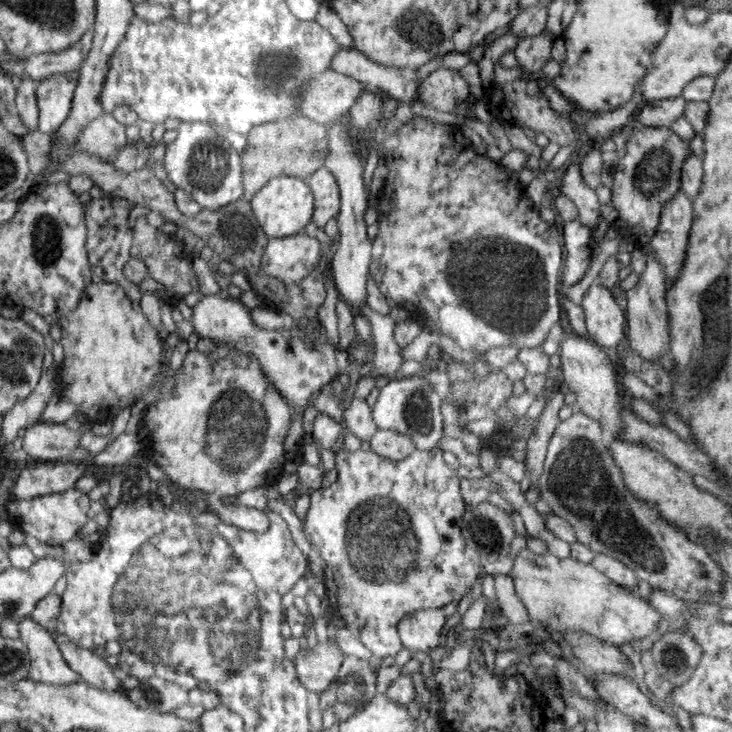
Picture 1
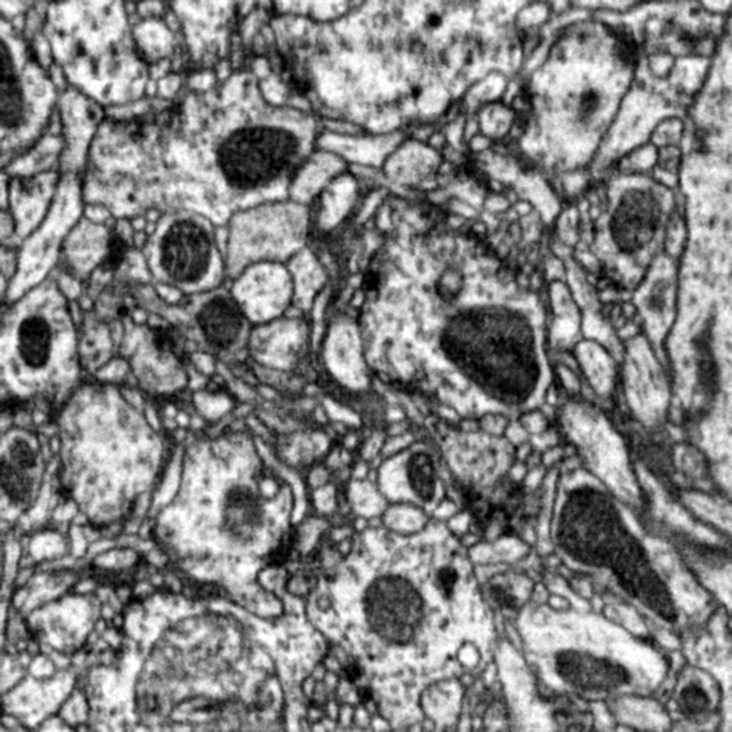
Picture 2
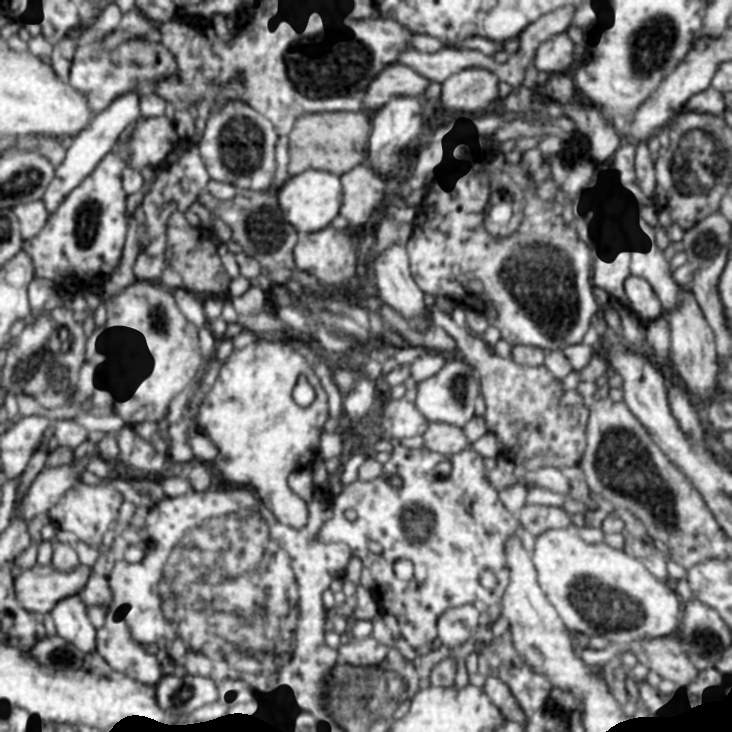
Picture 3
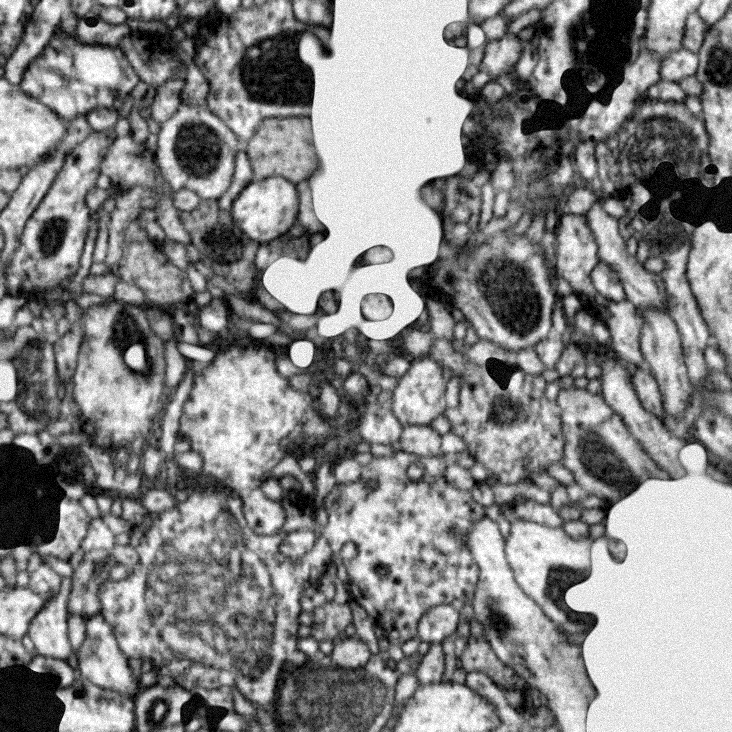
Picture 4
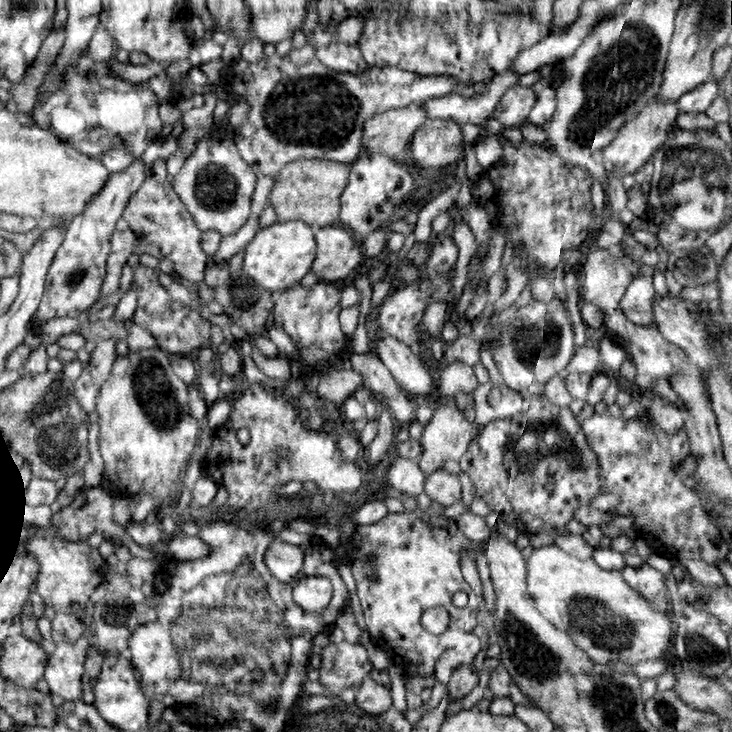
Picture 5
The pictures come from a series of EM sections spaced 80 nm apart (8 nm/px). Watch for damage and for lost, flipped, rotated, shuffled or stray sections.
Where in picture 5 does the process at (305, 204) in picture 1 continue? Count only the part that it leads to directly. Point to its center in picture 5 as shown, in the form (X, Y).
(278, 257)

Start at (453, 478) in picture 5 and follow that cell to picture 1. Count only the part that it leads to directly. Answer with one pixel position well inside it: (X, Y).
(396, 446)

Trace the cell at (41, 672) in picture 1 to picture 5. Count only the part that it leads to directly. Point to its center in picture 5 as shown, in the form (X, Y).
(65, 671)

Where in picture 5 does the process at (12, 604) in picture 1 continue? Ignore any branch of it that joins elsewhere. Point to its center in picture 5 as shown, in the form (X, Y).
(20, 661)

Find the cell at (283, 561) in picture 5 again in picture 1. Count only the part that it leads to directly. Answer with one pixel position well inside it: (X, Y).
(216, 435)

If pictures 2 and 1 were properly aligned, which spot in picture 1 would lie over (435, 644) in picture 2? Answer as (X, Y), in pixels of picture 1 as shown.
(417, 574)

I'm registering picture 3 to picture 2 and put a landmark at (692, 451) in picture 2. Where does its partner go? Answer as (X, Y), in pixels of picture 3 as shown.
(730, 397)

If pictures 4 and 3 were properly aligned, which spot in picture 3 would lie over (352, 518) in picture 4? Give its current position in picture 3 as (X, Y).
(376, 514)

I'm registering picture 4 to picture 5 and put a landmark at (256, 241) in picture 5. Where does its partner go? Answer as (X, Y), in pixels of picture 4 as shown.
(235, 196)

